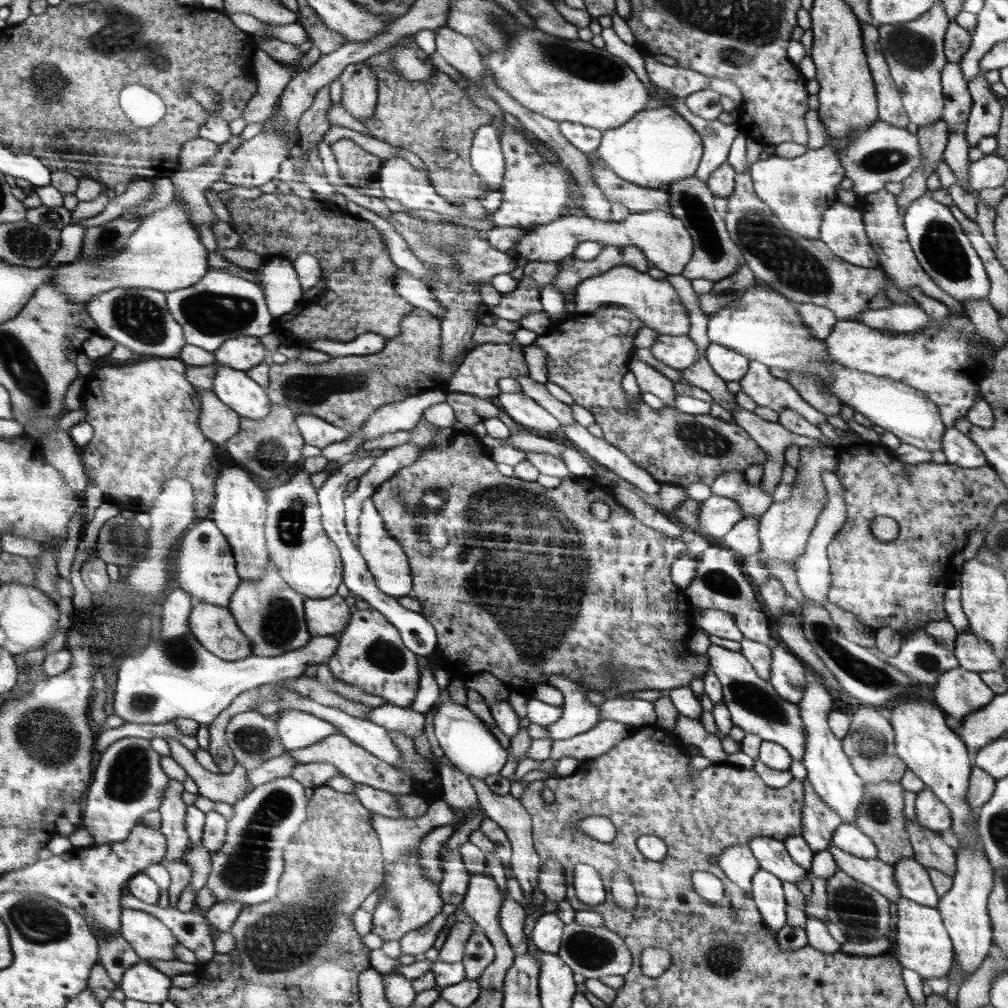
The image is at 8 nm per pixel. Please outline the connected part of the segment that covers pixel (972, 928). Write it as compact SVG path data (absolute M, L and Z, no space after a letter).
M983 845L958 847L957 852L958 870L949 892L939 900L936 909L942 913L944 924L947 925L948 932L951 932L962 978L969 979L990 954L990 948L994 945L994 926L991 924L987 902L991 897L995 874Z

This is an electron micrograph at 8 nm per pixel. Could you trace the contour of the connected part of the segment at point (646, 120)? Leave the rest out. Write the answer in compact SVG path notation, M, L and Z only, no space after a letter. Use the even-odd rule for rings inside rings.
M655 106L640 111L626 124L603 131L598 156L616 174L643 187L666 188L695 174L703 158L703 139L675 109Z

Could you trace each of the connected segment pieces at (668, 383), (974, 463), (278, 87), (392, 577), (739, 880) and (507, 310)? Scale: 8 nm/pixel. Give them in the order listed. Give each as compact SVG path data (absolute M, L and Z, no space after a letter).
M638 360L630 362L630 372L634 374L641 392L650 392L650 394L660 397L666 406L674 406L674 381L662 375L646 362Z
M954 427L947 428L942 437L941 451L948 463L962 468L988 466L984 453L968 435L962 434Z
M255 48L252 64L255 74L258 75L258 89L243 110L242 116L246 124L263 122L270 118L276 99L294 76L289 66L275 61L260 48Z
M366 499L361 508L357 549L366 562L368 572L372 574L377 587L382 592L393 597L401 597L413 590L413 576L407 554L401 549L396 539L386 532L384 521L377 513L377 508L371 499Z
M748 845L727 846L717 855L718 866L726 878L739 886L744 893L751 893L754 874L760 870L757 858Z
M524 276L519 282L514 292L506 294L502 302L492 308L492 315L496 316L496 319L519 322L529 314L543 311L540 300L541 288L536 281Z

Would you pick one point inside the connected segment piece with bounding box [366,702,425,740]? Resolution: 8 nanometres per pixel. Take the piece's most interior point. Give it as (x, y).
(405, 720)

